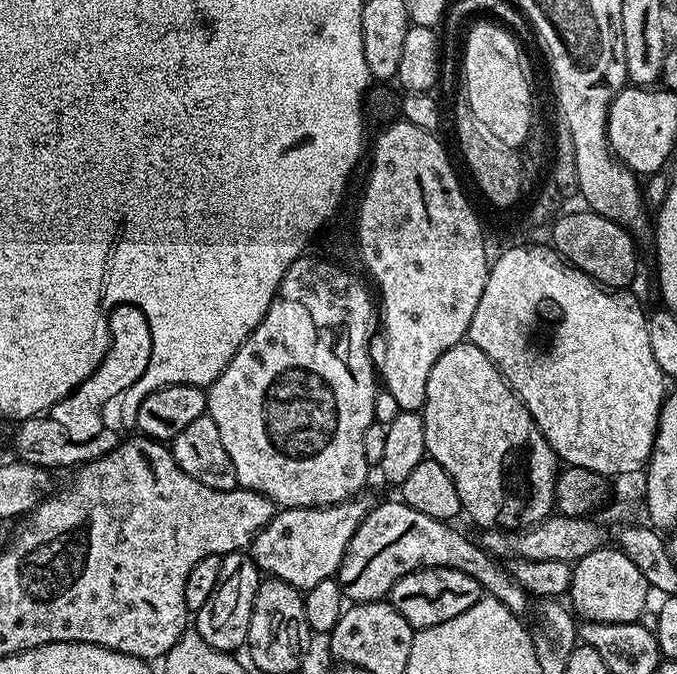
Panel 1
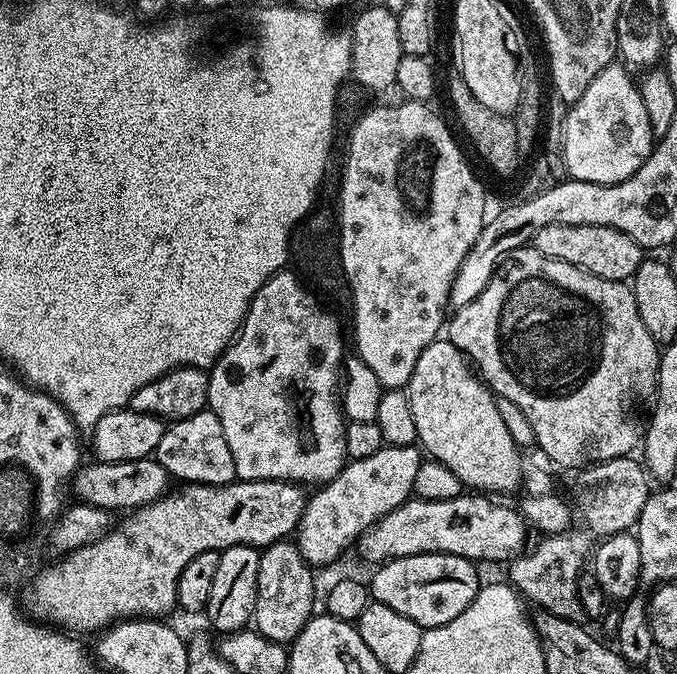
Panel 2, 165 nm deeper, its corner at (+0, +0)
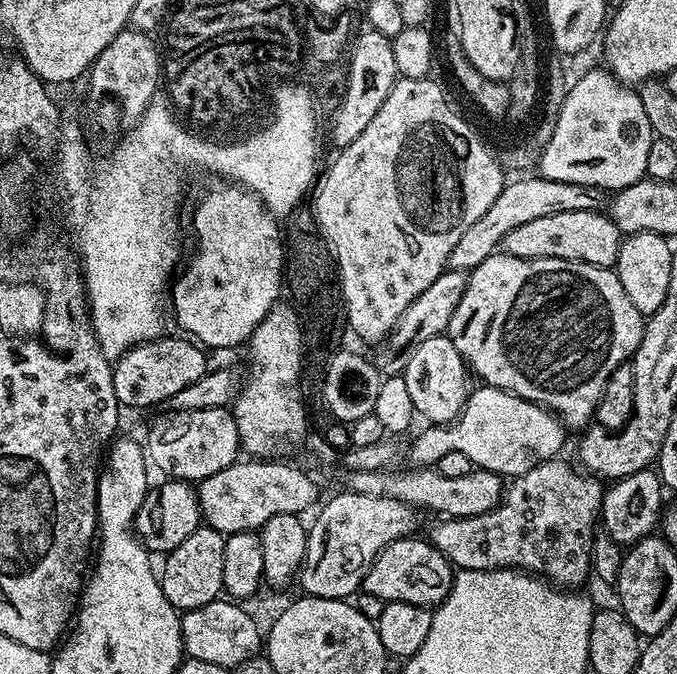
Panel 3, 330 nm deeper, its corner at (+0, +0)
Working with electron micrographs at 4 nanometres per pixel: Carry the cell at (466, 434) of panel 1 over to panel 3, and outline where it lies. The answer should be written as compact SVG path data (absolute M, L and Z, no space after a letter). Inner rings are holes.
M446 334L422 342L422 346L418 346L414 354L410 354L402 375L417 413L428 419L425 421L432 424L451 424L460 415L466 399L464 372L466 373L464 359Z

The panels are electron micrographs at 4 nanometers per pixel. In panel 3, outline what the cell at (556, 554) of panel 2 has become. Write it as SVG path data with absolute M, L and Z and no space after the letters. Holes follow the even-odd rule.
M553 458L546 462L542 462L538 466L534 466L534 470L526 470L526 474L515 477L515 479L507 485L504 498L501 500L499 506L494 510L486 510L486 514L437 519L435 521L437 524L432 528L432 536L430 535L431 544L447 558L449 564L460 570L498 570L499 568L515 568L517 570L527 570L529 573L535 574L537 577L543 578L545 581L551 582L553 585L559 586L564 590L579 589L581 587L579 584L586 583L588 578L590 580L590 573L593 571L592 541L596 536L598 525L601 523L600 507L604 501L606 488L602 483L601 477L591 475L581 470L575 463L572 464L567 464L564 458Z

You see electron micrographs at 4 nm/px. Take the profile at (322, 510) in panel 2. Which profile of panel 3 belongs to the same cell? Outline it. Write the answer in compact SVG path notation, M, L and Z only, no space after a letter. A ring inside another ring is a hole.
M479 387L467 393L464 408L451 424L424 426L428 428L417 434L408 452L409 465L435 466L450 450L459 450L476 468L496 472L501 478L515 478L561 455L566 428L547 408L501 388Z

